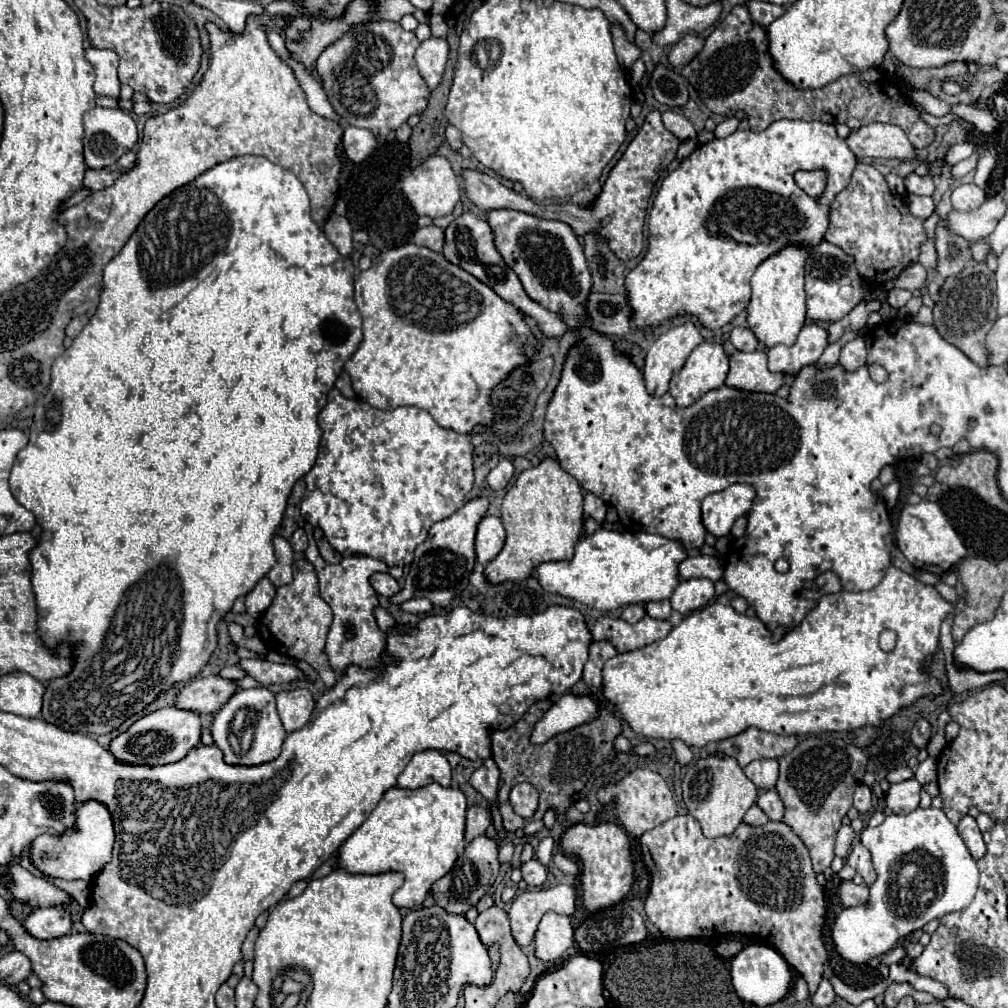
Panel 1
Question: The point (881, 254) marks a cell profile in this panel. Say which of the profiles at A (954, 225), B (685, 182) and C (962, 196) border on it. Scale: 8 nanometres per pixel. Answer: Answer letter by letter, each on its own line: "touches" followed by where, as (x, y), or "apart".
A: apart
B: touches (835, 196)
C: apart

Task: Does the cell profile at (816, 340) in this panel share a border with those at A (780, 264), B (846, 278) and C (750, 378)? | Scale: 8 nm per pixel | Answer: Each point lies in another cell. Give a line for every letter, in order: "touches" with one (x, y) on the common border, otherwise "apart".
A: touches (793, 342)
B: touches (817, 322)
C: touches (769, 368)

